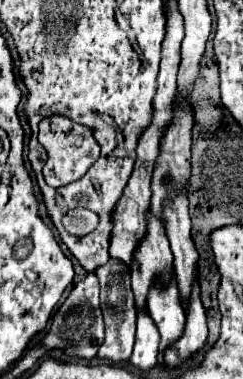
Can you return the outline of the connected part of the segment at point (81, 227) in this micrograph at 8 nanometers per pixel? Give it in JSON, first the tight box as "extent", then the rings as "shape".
{"extent":[63,209,97,235],"shape":[[[75,209],[75,211],[69,211],[63,219],[63,225],[67,227],[69,233],[73,235],[87,235],[91,233],[95,227],[97,227],[97,215],[93,211],[87,211],[87,209]]]}

